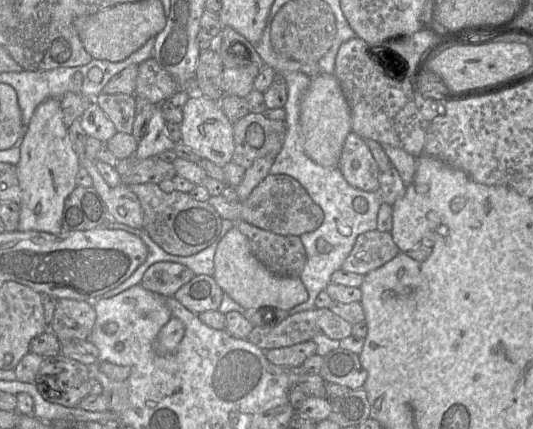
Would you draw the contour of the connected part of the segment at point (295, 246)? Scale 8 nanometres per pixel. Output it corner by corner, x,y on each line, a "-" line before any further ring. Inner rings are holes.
243,220
233,221
234,226
247,238
254,257
271,273
279,277
299,277
306,263
306,251
299,236
278,235
255,227

